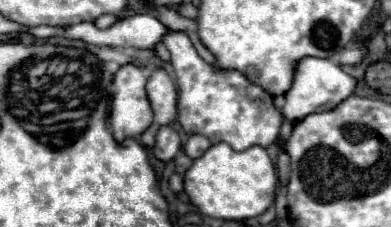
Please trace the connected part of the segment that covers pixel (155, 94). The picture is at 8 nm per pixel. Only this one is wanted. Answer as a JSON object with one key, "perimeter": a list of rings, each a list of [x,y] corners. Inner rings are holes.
{"perimeter":[[[156,70],[152,72],[146,84],[146,92],[148,92],[152,112],[154,112],[154,122],[140,136],[140,142],[142,146],[152,148],[158,128],[170,126],[176,120],[176,86],[164,70]]]}

